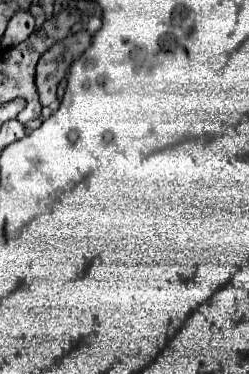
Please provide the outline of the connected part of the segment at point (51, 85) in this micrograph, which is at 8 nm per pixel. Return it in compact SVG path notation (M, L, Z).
M79 31L75 35L57 41L37 63L35 87L41 99L41 105L51 105L57 99L57 85L65 77L71 63L87 49L91 43L91 33Z

